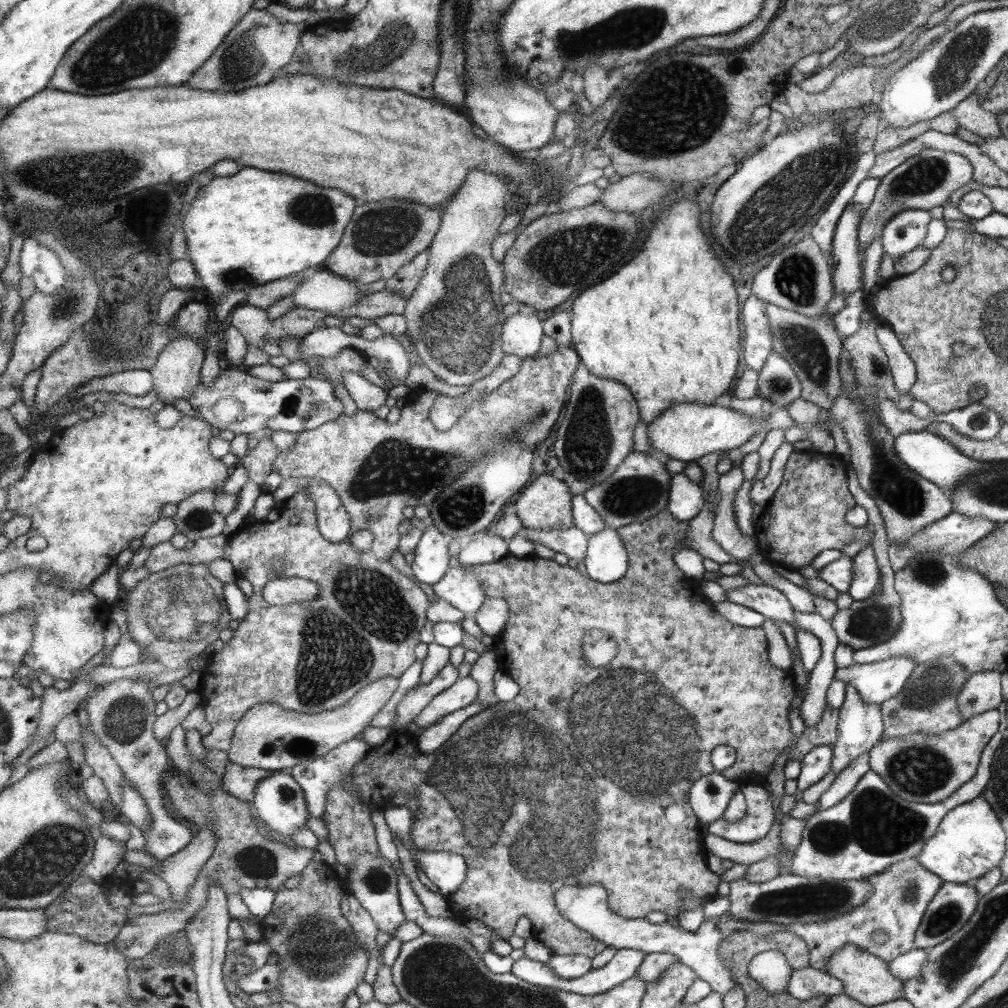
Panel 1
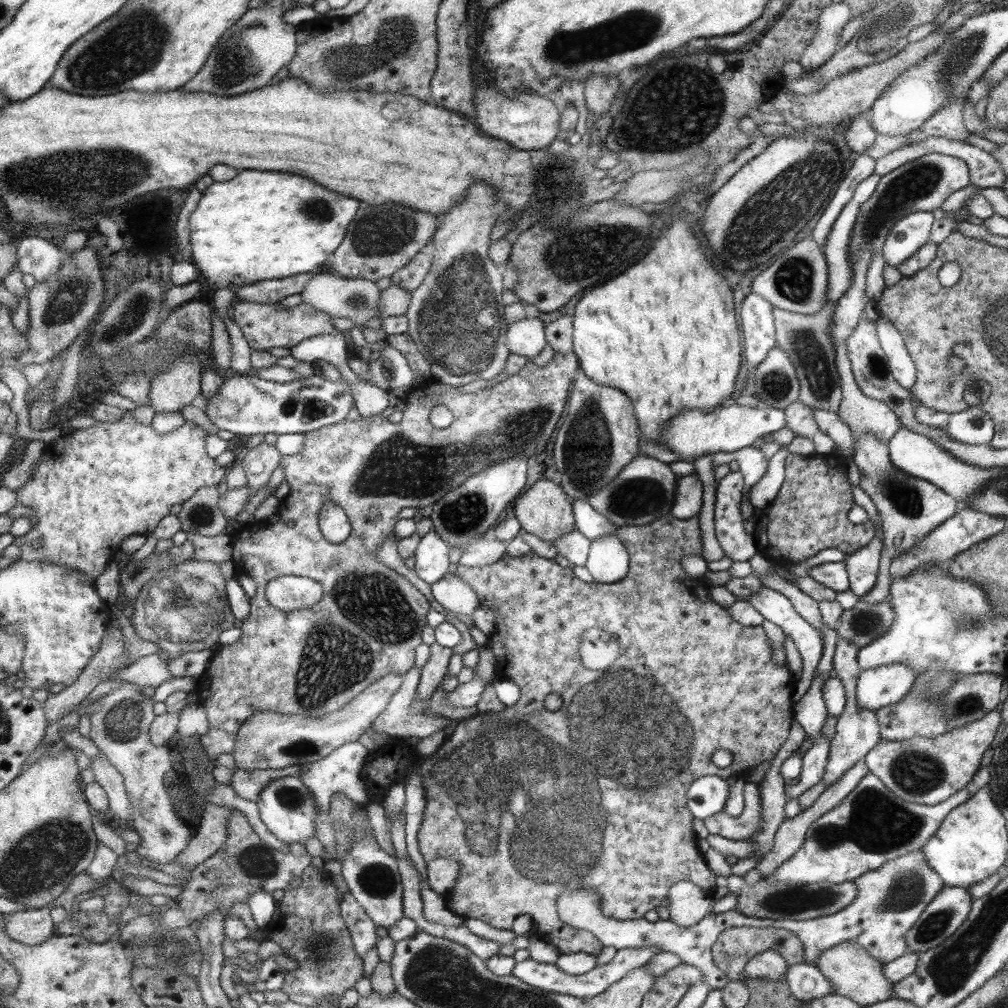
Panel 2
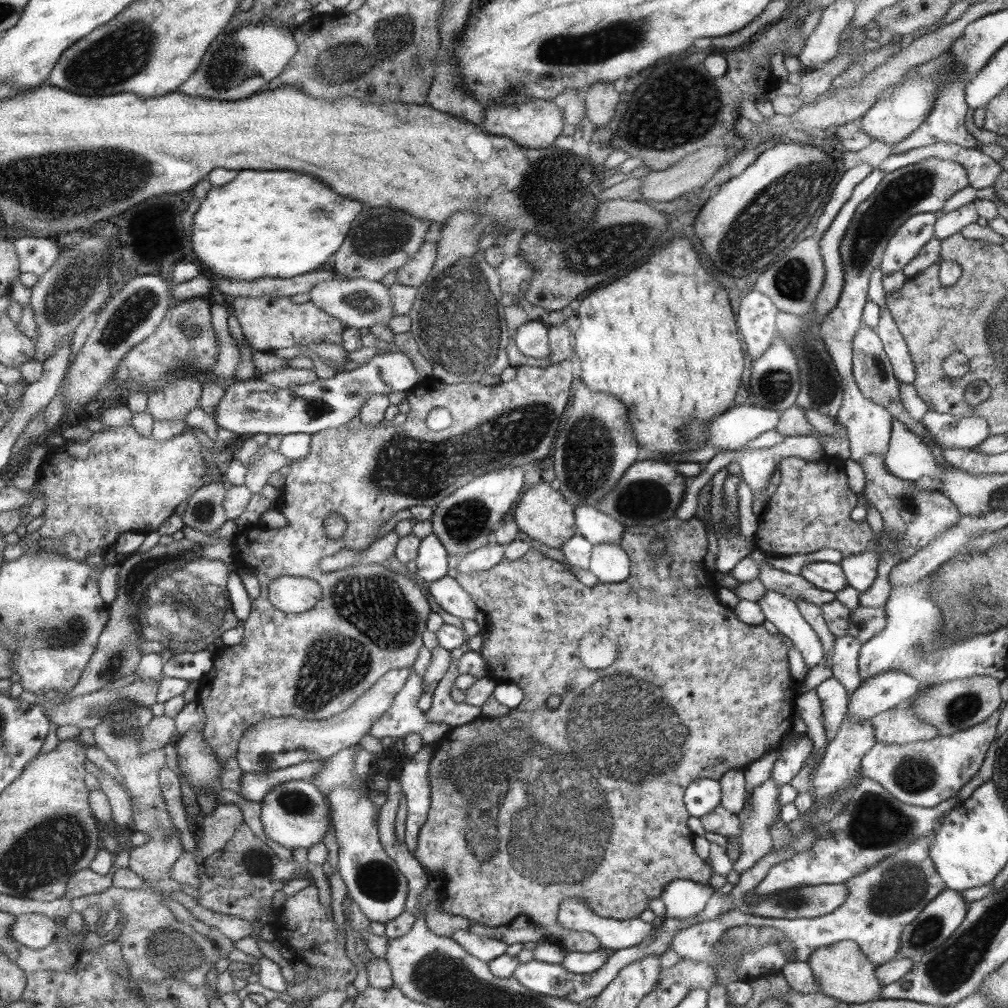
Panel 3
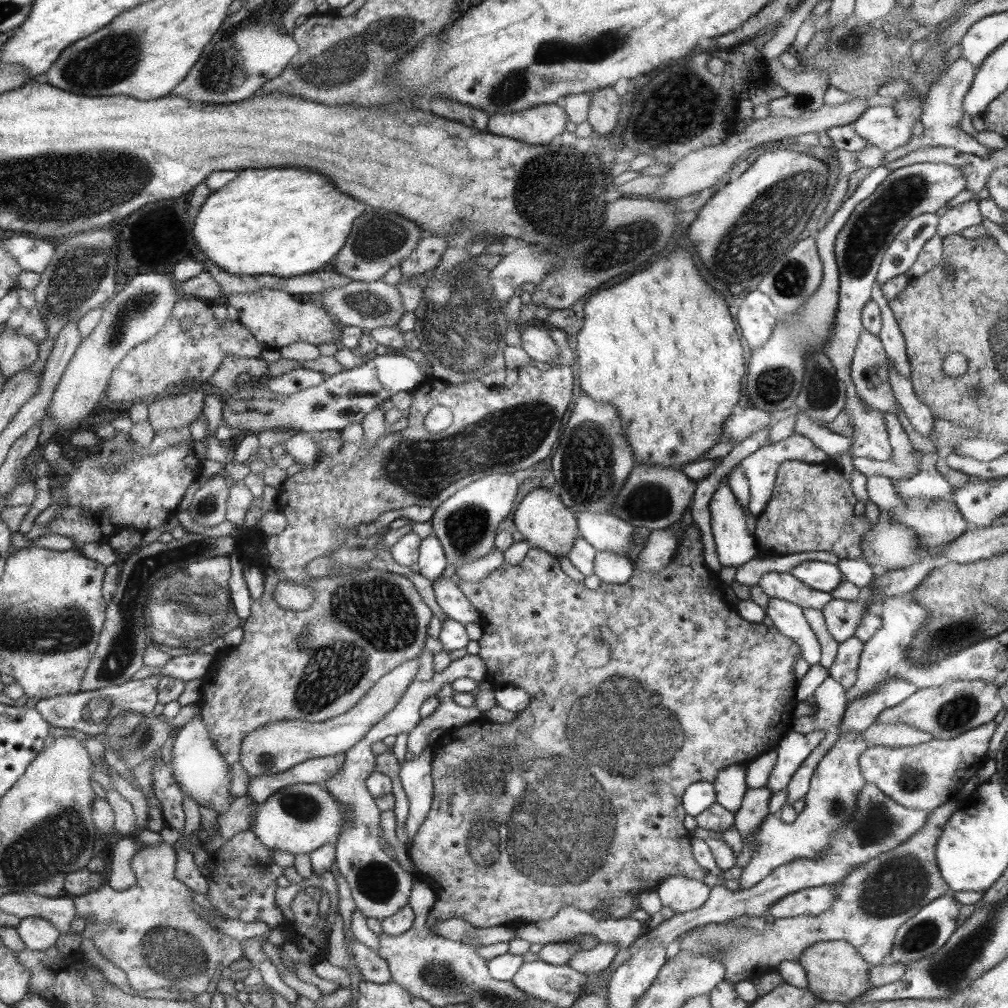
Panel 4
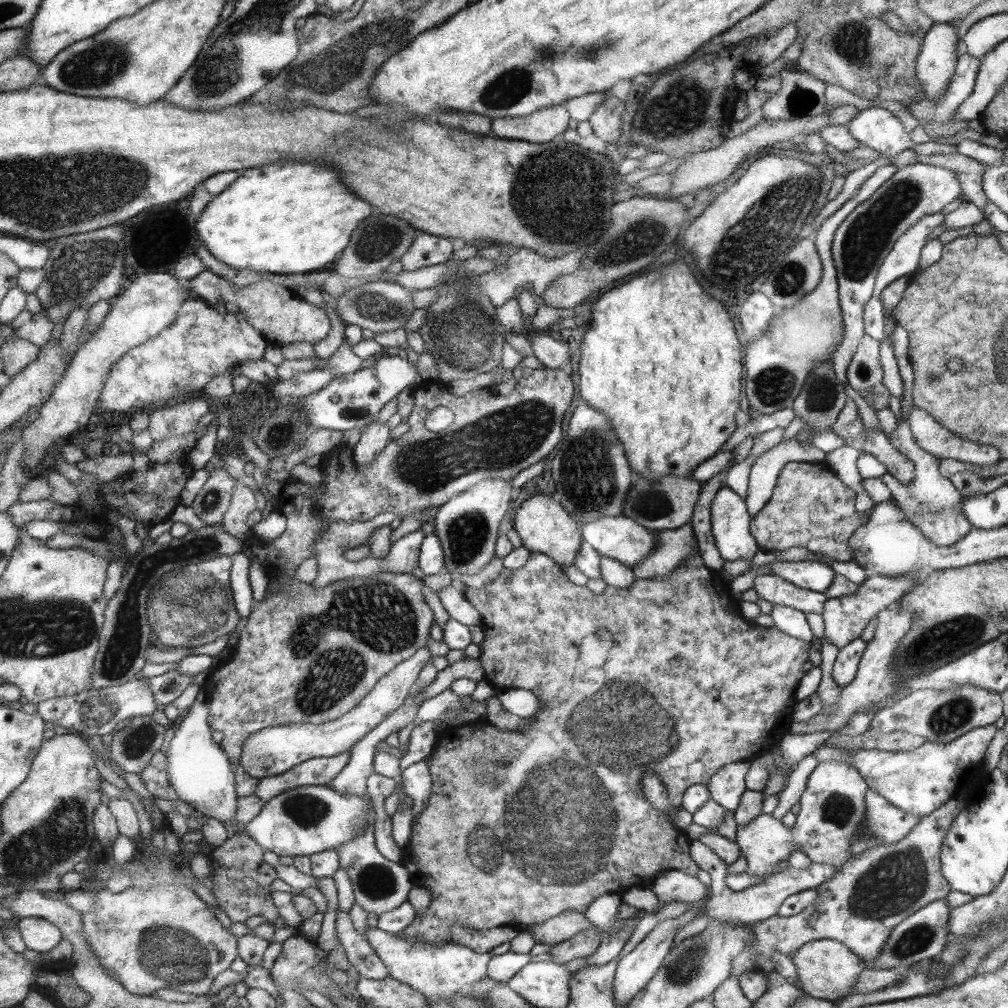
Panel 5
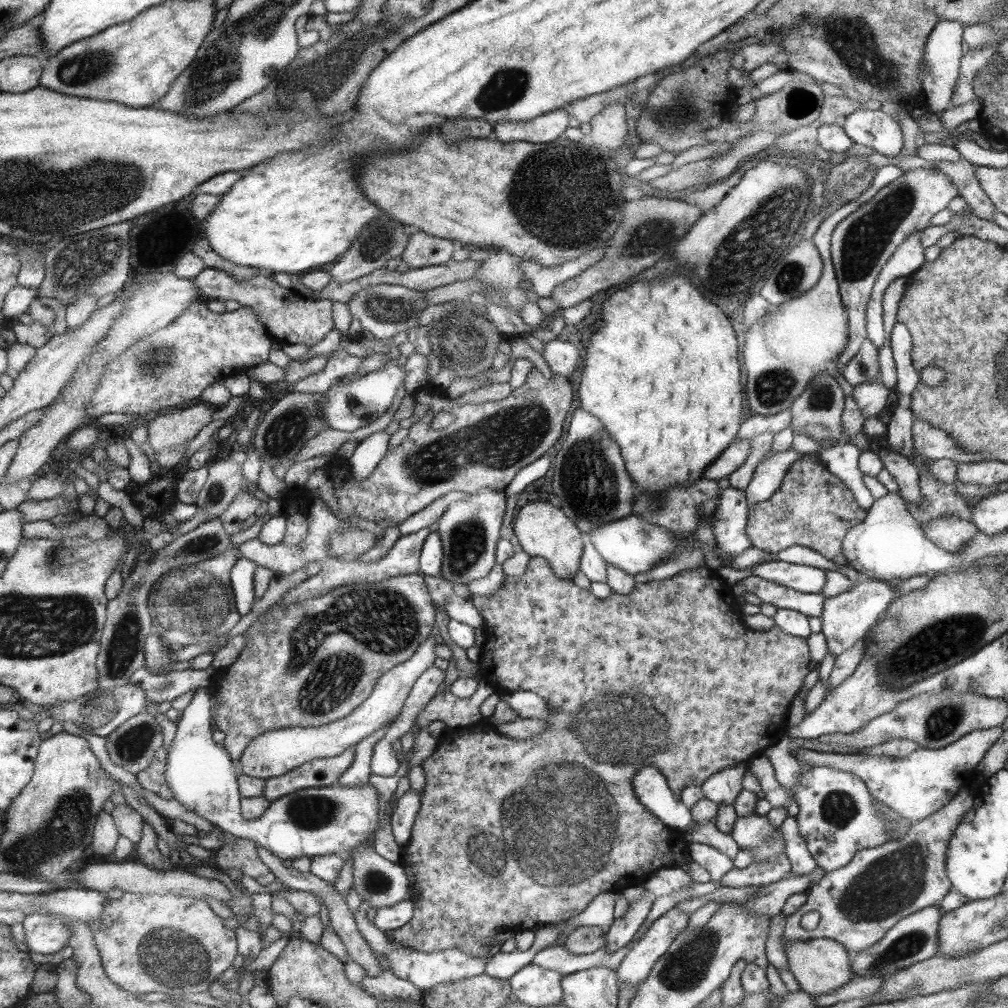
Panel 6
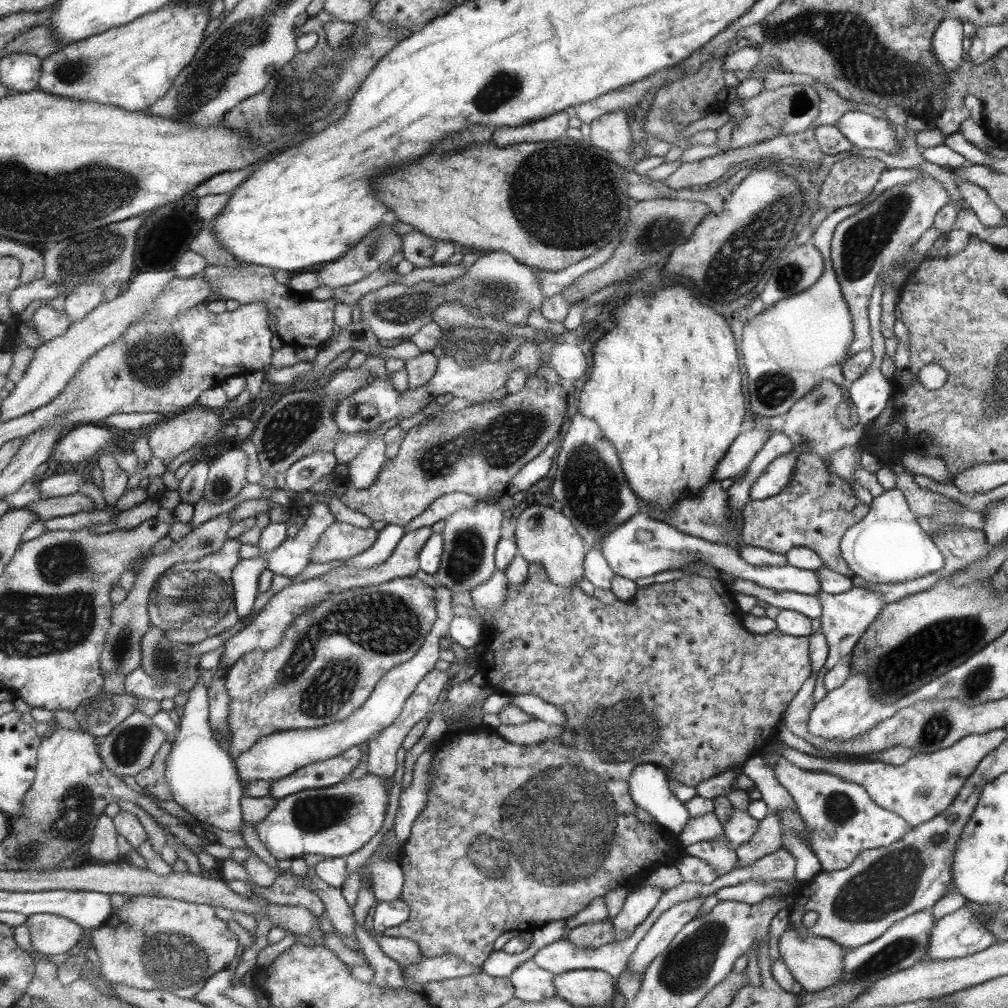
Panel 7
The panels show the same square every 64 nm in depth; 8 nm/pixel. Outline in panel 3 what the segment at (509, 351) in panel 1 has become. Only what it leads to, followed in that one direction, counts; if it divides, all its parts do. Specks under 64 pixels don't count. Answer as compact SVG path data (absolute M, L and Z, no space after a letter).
M529 320L516 329L510 341L516 346L521 355L535 359L550 356L551 346L547 346L547 328L543 322Z

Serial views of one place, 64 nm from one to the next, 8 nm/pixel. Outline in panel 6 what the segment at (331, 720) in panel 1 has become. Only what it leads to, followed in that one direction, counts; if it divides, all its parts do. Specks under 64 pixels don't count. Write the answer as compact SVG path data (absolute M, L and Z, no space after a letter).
M433 631L432 635L416 648L415 654L381 675L376 686L373 687L372 694L344 719L317 727L301 728L298 725L275 728L256 736L237 760L238 772L263 780L281 776L311 760L336 757L347 747L353 747L376 730L383 728L400 714L413 684L435 663L436 645L436 632Z

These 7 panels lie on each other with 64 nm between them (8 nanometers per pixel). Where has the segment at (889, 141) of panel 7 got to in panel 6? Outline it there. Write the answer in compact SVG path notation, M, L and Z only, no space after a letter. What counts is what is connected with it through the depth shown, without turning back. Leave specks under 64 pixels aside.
M856 109L845 115L839 125L853 144L867 146L891 158L901 150L901 130L889 115L879 109Z

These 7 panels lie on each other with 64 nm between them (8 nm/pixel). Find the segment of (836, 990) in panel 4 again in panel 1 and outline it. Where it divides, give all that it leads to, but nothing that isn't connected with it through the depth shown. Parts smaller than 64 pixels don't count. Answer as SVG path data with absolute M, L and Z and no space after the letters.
M846 944L832 956L828 961L826 973L842 982L842 992L845 995L866 1007L888 1003L903 996L903 982L889 974L888 963L853 944Z

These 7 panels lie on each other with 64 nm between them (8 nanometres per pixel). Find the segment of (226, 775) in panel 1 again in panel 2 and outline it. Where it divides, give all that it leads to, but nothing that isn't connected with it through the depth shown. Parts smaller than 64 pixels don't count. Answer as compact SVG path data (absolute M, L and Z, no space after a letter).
M300 766L285 767L278 769L265 770L246 770L236 768L232 774L229 785L235 791L235 794L243 800L251 800L257 802L260 798L261 791L273 780L277 780L282 776L298 776Z

